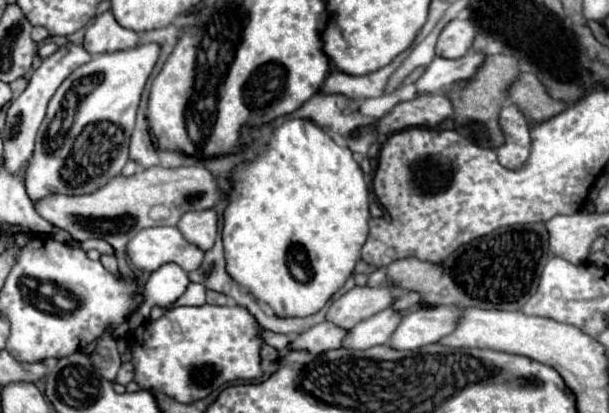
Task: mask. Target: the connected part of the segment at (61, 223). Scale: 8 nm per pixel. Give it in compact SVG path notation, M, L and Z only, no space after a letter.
M184 165L184 167L150 167L136 171L130 177L118 175L114 181L102 185L94 193L70 197L70 195L46 195L34 203L40 217L50 221L54 227L68 231L74 239L86 241L92 237L106 239L118 253L118 267L124 277L130 281L136 279L136 273L126 261L124 247L126 243L142 229L154 225L176 225L186 211L204 211L212 209L220 199L218 183L214 175L202 165Z

